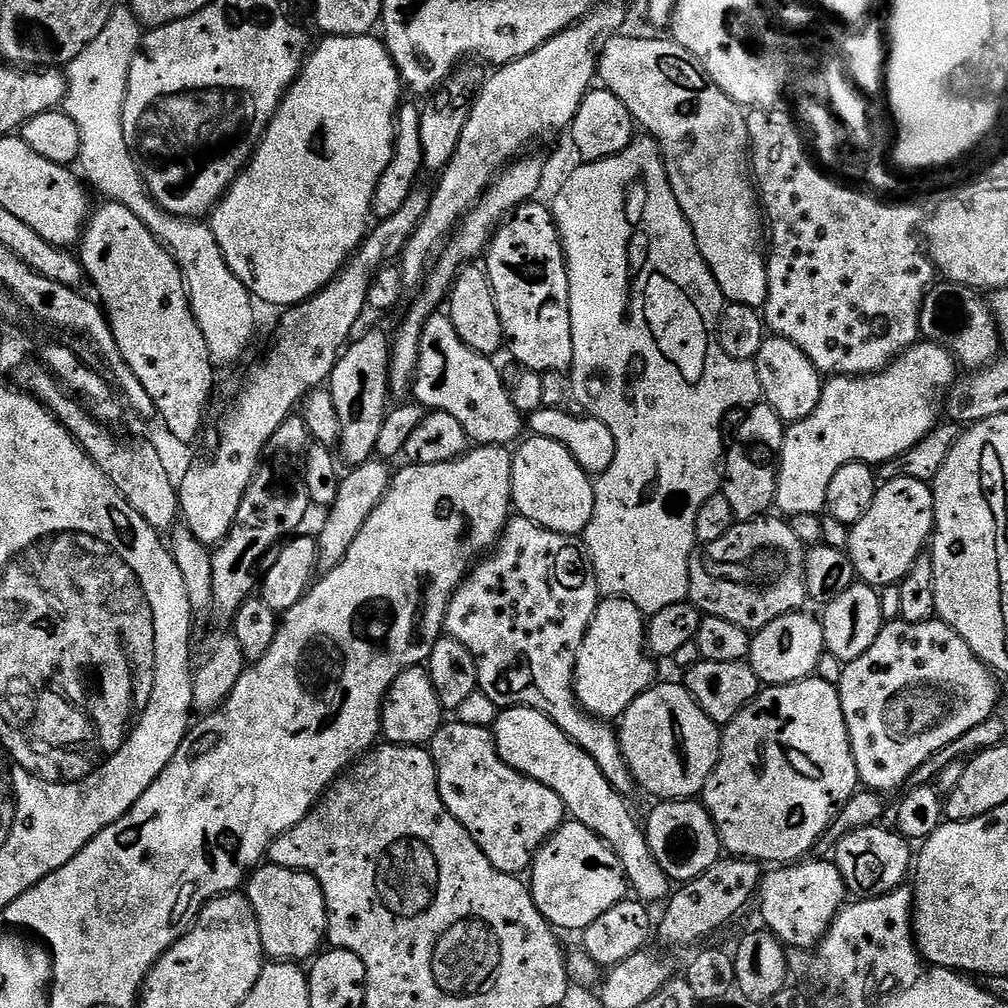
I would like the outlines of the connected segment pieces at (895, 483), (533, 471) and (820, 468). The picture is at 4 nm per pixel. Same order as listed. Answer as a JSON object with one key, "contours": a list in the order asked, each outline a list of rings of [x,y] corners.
{"contours":[[[[893,476],[885,479],[877,487],[876,497],[873,504],[870,505],[870,510],[866,510],[866,514],[862,514],[862,518],[858,518],[858,522],[848,529],[846,551],[857,577],[863,583],[877,590],[899,585],[900,581],[906,578],[910,566],[914,566],[916,559],[929,547],[932,529],[935,526],[932,489],[925,481],[905,476]]],[[[533,434],[529,440],[524,438],[519,441],[518,447],[512,452],[510,486],[512,487],[512,506],[519,515],[534,522],[539,528],[545,528],[563,536],[576,538],[583,534],[594,512],[596,485],[593,477],[586,470],[582,470],[582,466],[578,466],[578,462],[572,457],[566,445],[554,442],[549,436]]],[[[917,342],[908,347],[902,355],[897,356],[891,364],[882,372],[876,372],[873,376],[834,376],[823,381],[820,389],[820,397],[818,398],[818,406],[814,406],[814,410],[805,420],[798,420],[789,423],[784,430],[784,441],[782,442],[782,450],[776,470],[776,503],[777,509],[781,508],[785,517],[791,518],[798,514],[814,514],[820,516],[825,511],[824,503],[826,502],[826,490],[830,486],[830,478],[834,478],[834,474],[838,474],[838,470],[842,470],[842,466],[846,466],[850,462],[862,462],[873,466],[883,466],[889,460],[896,460],[902,454],[906,454],[906,450],[910,450],[914,446],[918,446],[918,442],[922,442],[922,438],[926,438],[932,433],[933,428],[938,423],[936,417],[936,399],[943,397],[948,389],[956,383],[958,379],[958,365],[952,357],[952,353],[947,347],[940,342]]]]}

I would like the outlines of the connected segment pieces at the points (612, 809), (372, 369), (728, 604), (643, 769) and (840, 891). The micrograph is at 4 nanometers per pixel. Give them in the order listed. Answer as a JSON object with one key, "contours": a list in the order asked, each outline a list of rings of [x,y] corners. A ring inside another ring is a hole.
{"contours":[[[[505,708],[497,711],[496,722],[490,731],[498,754],[506,766],[542,782],[542,786],[550,786],[550,790],[562,798],[567,815],[598,834],[600,841],[607,844],[618,858],[635,899],[649,906],[667,901],[670,881],[650,850],[641,821],[632,817],[624,801],[627,799],[617,788],[610,786],[606,774],[598,770],[598,762],[594,762],[586,750],[562,734],[562,730],[558,730],[556,723],[546,714],[533,708]]],[[[368,332],[365,336],[359,336],[340,353],[330,381],[334,410],[338,412],[340,423],[338,456],[343,463],[345,460],[345,465],[348,466],[361,464],[376,456],[378,433],[382,430],[382,422],[390,407],[388,367],[392,357],[392,345],[389,333]]],[[[757,518],[733,524],[723,538],[718,538],[718,542],[703,545],[688,564],[688,600],[695,604],[703,615],[726,618],[726,622],[734,622],[734,626],[742,626],[753,634],[774,622],[774,618],[801,611],[809,603],[804,573],[806,546],[798,542],[798,534],[794,534],[787,519],[768,519]]],[[[660,682],[653,683],[652,687],[645,690],[645,692],[638,698],[634,698],[634,702],[630,702],[630,706],[618,721],[618,735],[620,738],[620,750],[624,755],[625,763],[628,764],[629,771],[632,772],[633,781],[635,781],[639,787],[641,784],[650,795],[660,796],[656,798],[659,798],[661,801],[691,800],[699,797],[704,791],[704,787],[710,778],[710,774],[716,769],[716,763],[720,757],[720,737],[722,735],[721,725],[715,724],[715,722],[701,710],[696,699],[688,693],[688,689],[680,682],[676,682],[676,684],[660,684]]],[[[812,859],[795,866],[777,867],[761,879],[758,889],[763,927],[792,950],[815,949],[850,896],[842,874],[831,859]]]]}

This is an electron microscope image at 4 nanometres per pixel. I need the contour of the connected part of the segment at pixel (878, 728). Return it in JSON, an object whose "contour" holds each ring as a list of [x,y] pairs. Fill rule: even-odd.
{"contour":[[[897,618],[885,623],[878,638],[874,638],[874,646],[870,646],[862,658],[844,665],[838,685],[861,785],[881,794],[889,794],[895,788],[903,789],[934,753],[962,738],[966,730],[974,730],[974,726],[993,719],[995,679],[992,669],[980,661],[974,650],[970,650],[964,639],[943,620],[906,622]]]}

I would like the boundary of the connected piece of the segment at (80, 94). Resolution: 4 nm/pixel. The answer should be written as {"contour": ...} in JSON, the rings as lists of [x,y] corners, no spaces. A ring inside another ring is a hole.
{"contour":[[[116,6],[98,36],[66,65],[68,89],[62,111],[73,120],[81,139],[78,172],[87,187],[97,188],[105,201],[126,206],[142,218],[150,234],[167,248],[176,265],[184,271],[188,301],[213,365],[230,364],[239,358],[256,332],[256,312],[252,309],[254,297],[230,270],[207,223],[170,214],[148,195],[130,154],[130,146],[126,146],[124,103],[130,66],[140,52],[141,43],[139,18],[131,7]]]}

